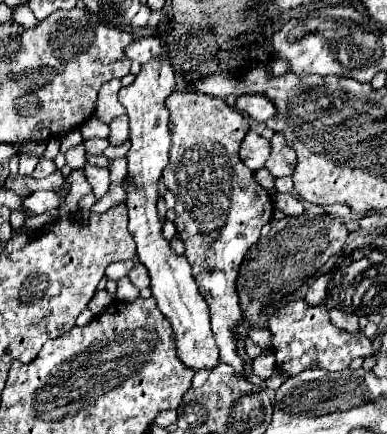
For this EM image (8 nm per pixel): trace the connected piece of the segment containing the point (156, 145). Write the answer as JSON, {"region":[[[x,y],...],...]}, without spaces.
{"region":[[[165,49],[163,55],[153,57],[141,67],[135,83],[123,87],[119,91],[119,101],[127,109],[129,117],[129,139],[131,149],[127,153],[127,197],[125,205],[129,209],[129,233],[137,243],[137,257],[147,267],[151,277],[151,291],[157,299],[161,313],[171,321],[175,331],[177,343],[177,357],[181,363],[193,371],[199,369],[213,369],[219,363],[219,349],[213,341],[213,333],[209,327],[209,305],[201,297],[197,283],[191,275],[191,265],[183,255],[177,255],[169,241],[163,237],[163,221],[157,213],[157,199],[159,199],[159,179],[163,169],[167,167],[169,159],[169,111],[165,107],[165,99],[175,91],[175,69],[169,59],[169,51]]]}

